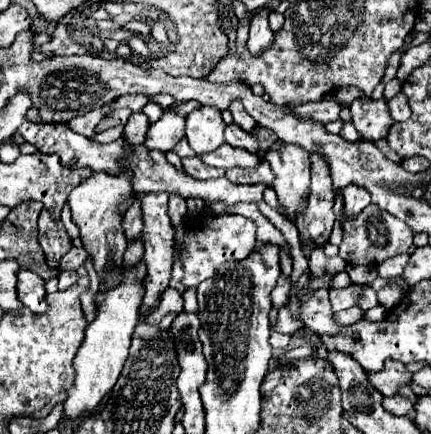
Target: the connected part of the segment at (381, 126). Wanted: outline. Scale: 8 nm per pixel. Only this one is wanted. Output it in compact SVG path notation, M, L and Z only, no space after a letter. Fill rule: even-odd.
M355 100L351 106L351 114L353 114L353 124L357 128L357 132L361 134L363 142L375 142L379 138L385 138L385 134L389 132L389 126L393 124L393 118L389 114L387 102L381 100Z

